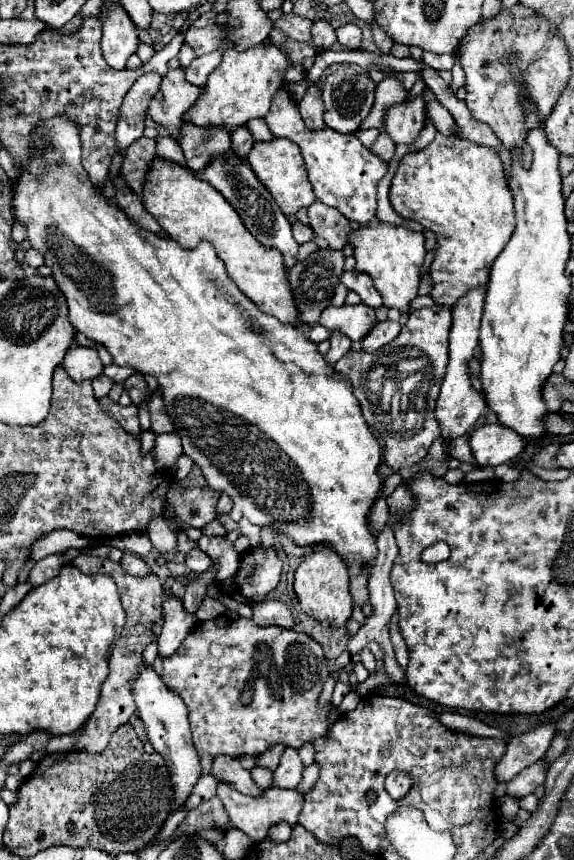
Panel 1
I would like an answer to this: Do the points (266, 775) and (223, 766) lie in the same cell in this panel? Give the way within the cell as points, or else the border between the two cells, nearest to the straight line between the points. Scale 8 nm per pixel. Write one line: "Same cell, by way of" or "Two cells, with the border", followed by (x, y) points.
Two cells, with the border (250, 771), (252, 779), (256, 782), (256, 785), (258, 785), (258, 787), (263, 790)

